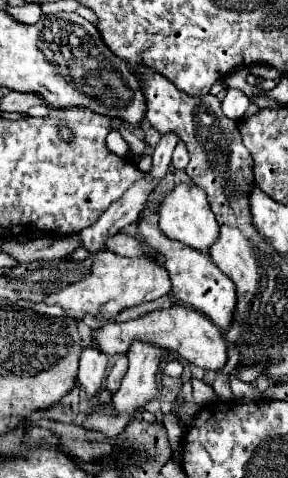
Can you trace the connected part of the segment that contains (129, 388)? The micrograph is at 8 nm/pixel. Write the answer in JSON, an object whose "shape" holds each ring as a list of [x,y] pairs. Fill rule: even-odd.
{"shape":[[[135,339],[127,351],[129,367],[123,377],[121,389],[113,395],[113,405],[117,413],[139,413],[143,405],[151,401],[157,393],[155,375],[159,369],[159,361],[163,357],[163,349]]]}

